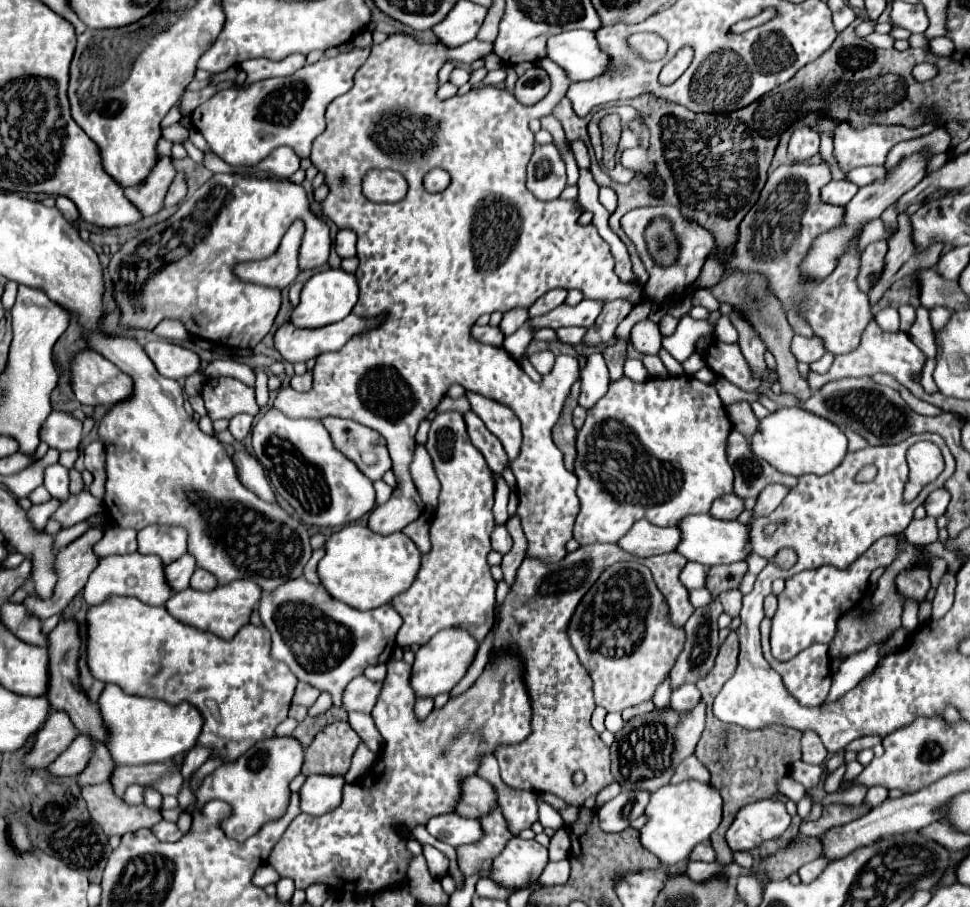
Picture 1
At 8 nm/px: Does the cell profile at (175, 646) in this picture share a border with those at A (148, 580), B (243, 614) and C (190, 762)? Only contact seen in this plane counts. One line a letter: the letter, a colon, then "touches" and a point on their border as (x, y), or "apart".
A: touches (129, 596)
B: touches (203, 629)
C: touches (206, 747)

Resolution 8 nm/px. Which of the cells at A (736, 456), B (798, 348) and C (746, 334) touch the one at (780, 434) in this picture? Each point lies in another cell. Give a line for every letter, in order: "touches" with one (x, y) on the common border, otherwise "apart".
A: touches (769, 462)
B: apart
C: apart

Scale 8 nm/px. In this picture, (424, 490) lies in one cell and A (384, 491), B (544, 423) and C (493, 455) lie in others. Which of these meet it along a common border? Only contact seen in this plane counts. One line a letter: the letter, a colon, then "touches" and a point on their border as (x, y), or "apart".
A: apart
B: touches (414, 481)
C: apart

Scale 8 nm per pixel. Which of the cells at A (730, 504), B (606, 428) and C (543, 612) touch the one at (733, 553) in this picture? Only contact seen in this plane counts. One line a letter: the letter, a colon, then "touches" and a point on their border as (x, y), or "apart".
A: touches (721, 518)
B: touches (691, 514)
C: touches (682, 555)

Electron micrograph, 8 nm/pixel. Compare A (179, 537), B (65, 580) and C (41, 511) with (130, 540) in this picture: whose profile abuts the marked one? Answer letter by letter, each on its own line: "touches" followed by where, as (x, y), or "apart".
A: touches (137, 542)
B: touches (97, 542)
C: apart

